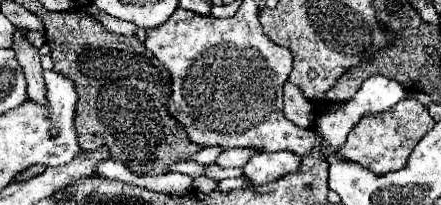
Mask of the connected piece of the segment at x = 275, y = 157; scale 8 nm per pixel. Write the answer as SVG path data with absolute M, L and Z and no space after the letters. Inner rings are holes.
M262 152L250 158L244 166L244 176L250 178L252 184L260 186L280 180L290 172L298 172L300 164L302 158L294 156L294 152Z

